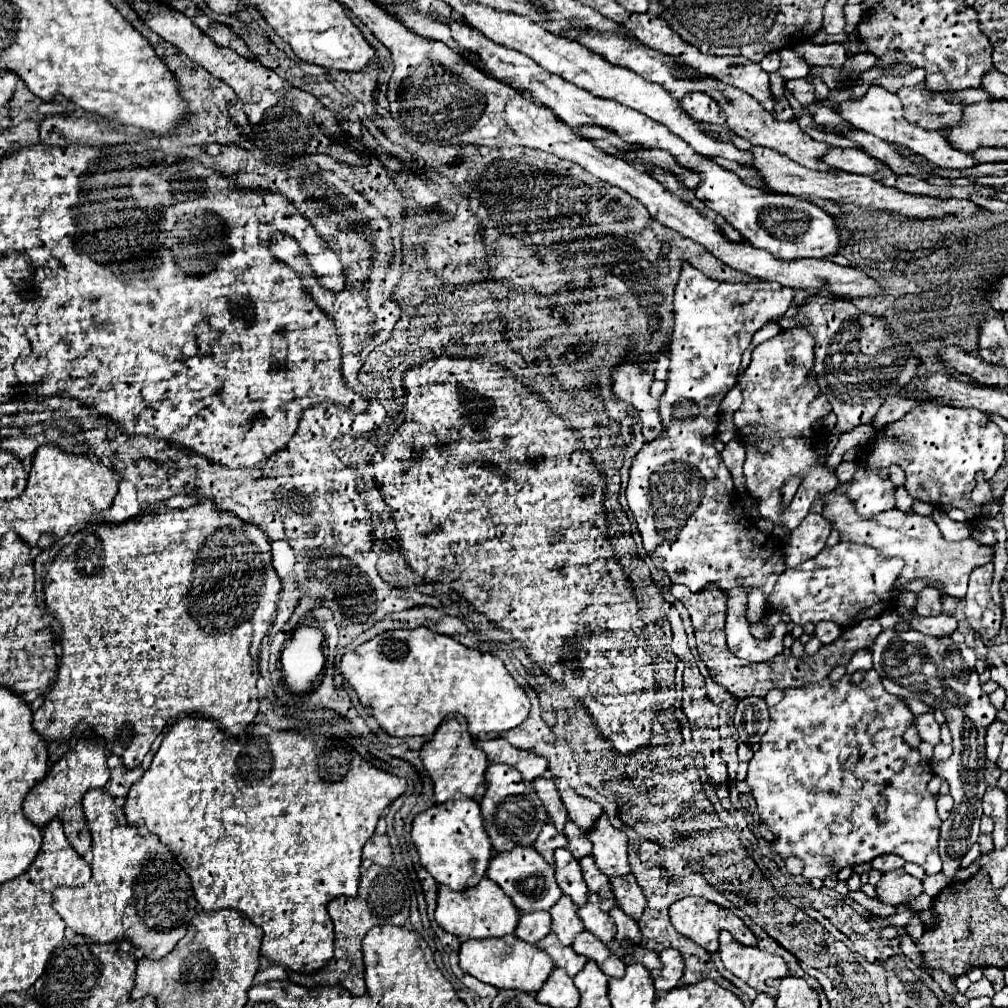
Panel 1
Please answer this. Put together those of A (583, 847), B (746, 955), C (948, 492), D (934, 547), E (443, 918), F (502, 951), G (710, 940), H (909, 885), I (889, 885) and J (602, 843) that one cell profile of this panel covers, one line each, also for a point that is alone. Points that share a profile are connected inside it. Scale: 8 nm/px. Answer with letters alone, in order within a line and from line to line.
A
B
C
D
E
F
G
H I
J

